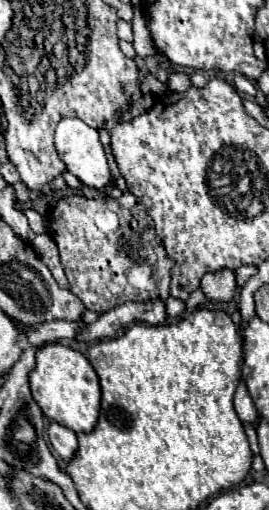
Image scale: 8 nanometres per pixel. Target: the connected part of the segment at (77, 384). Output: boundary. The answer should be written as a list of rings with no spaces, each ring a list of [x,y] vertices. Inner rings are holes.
[[[58,342],[44,346],[36,354],[36,368],[30,374],[32,396],[46,418],[70,428],[72,432],[92,432],[100,414],[100,382],[88,358]]]

